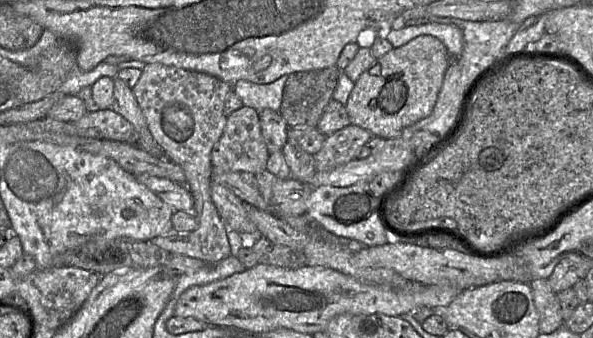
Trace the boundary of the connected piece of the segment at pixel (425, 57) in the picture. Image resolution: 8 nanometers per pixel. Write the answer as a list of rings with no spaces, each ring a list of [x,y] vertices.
[[[420,35],[405,45],[394,47],[377,60],[377,64],[361,74],[354,83],[346,103],[351,124],[362,127],[373,136],[390,139],[398,137],[404,128],[429,116],[436,104],[444,75],[450,63],[450,54],[445,45],[431,35]]]

